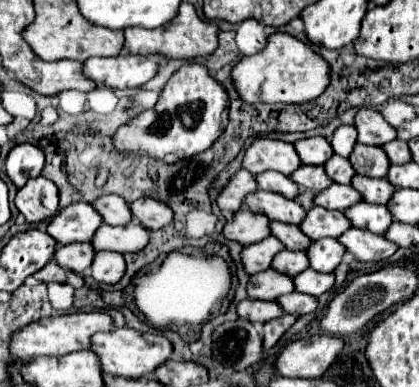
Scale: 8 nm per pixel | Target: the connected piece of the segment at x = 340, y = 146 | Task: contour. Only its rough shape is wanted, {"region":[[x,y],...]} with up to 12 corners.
{"region":[[342,125],[332,137],[332,149],[350,157],[358,141],[354,125]]}

